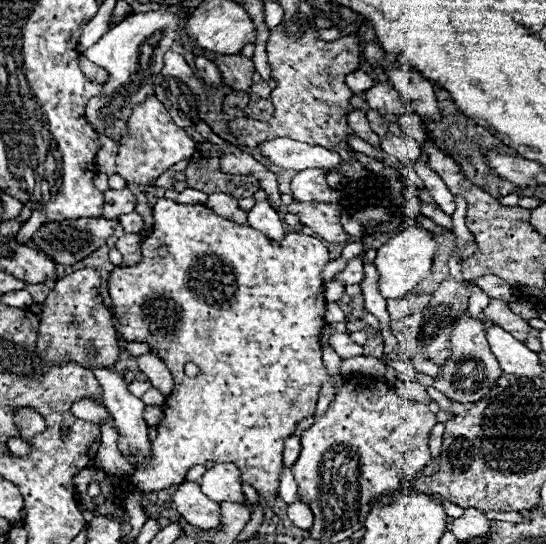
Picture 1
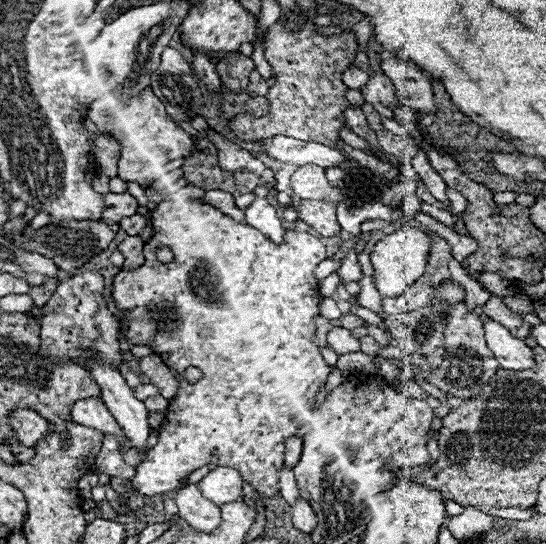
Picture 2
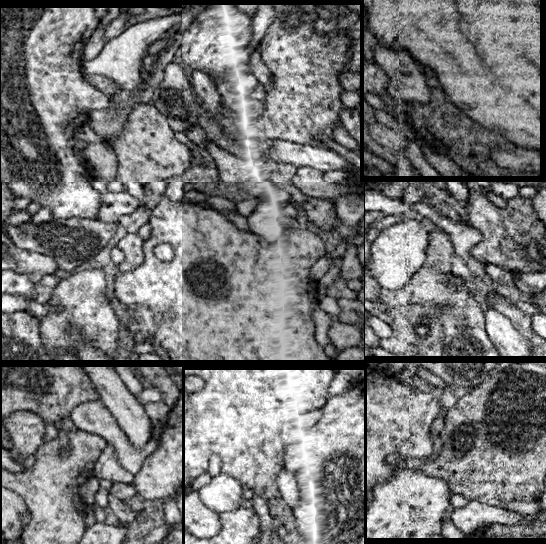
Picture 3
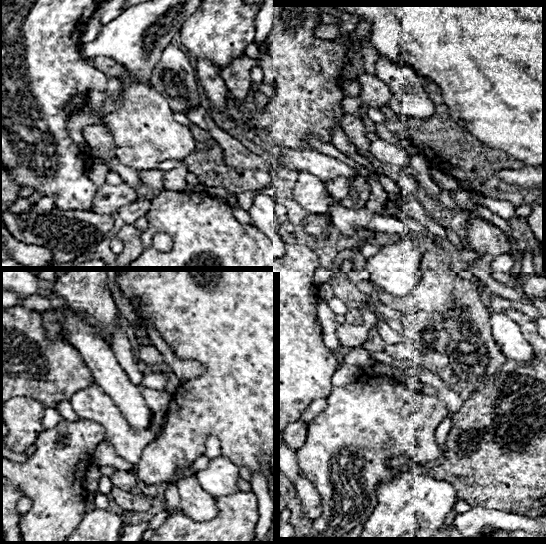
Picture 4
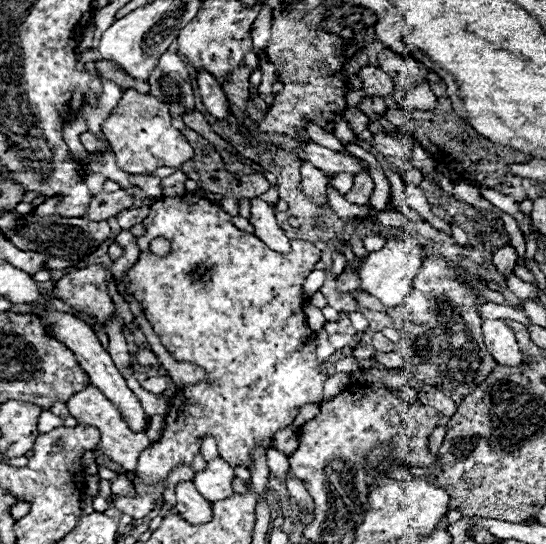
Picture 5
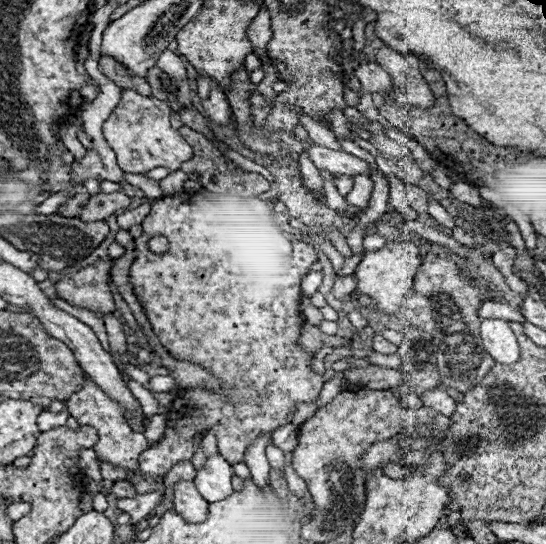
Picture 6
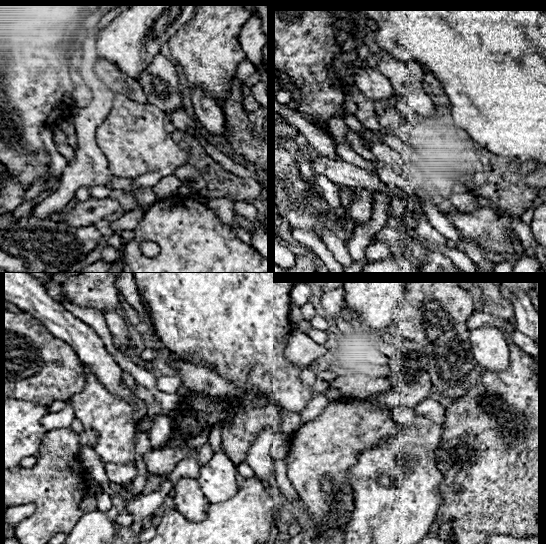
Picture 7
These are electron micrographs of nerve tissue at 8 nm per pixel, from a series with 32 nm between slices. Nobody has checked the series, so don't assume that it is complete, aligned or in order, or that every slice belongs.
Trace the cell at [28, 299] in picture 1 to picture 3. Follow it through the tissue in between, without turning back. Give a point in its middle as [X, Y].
[9, 304]

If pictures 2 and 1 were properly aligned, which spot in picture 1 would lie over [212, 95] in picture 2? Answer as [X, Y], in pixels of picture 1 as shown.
[214, 99]

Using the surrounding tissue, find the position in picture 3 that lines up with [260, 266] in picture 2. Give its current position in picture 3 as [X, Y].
[264, 272]

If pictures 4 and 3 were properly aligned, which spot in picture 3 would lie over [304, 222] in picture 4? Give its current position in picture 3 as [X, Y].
[307, 208]

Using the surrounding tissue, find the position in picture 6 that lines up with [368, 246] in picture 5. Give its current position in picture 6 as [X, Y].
[368, 246]

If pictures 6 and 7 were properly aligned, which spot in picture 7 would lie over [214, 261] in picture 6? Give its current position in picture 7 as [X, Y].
[207, 266]

